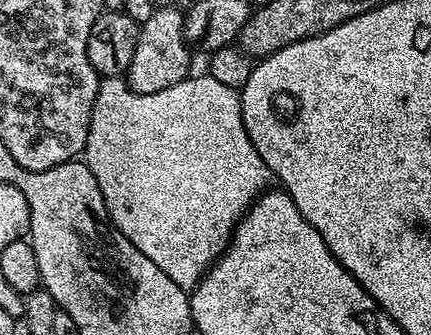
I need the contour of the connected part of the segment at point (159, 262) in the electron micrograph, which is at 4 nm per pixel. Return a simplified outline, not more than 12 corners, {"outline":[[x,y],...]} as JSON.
{"outline":[[105,76],[108,219],[195,288],[269,187],[240,94]]}

